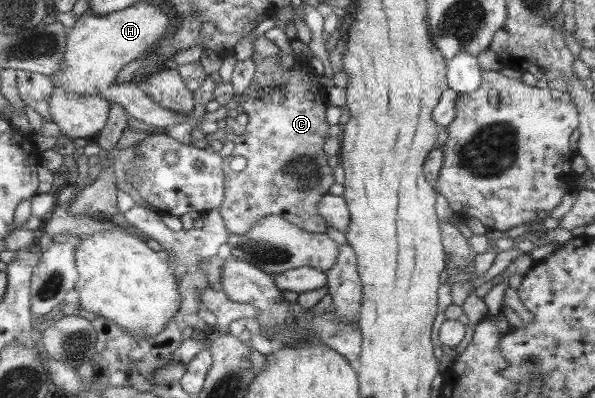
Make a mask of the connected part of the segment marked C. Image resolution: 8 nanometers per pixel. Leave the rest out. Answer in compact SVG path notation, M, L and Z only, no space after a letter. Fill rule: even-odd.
M253 51L254 76L237 103L248 121L244 133L234 137L233 151L223 158L225 200L217 208L229 236L245 234L268 214L288 219L302 231L324 233L327 230L328 224L317 210L318 201L335 183L326 164L326 154L322 152L328 130L324 118L327 92L320 92L320 86L311 82L315 75L308 60L285 68L280 66L279 55L280 52L262 57ZM234 156L246 160L240 171L228 167Z

